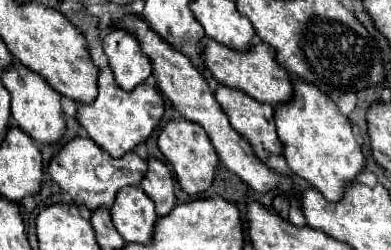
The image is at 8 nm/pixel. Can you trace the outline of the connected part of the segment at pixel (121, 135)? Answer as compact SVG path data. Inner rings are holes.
M101 68L97 78L99 94L89 104L77 104L77 122L87 130L89 138L113 158L121 158L125 152L133 150L139 142L145 142L149 134L155 130L163 116L163 98L157 88L139 84L131 92L125 92L117 86L111 68Z

